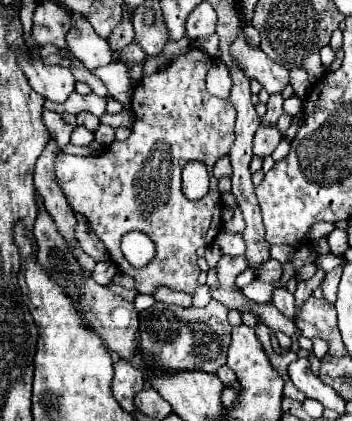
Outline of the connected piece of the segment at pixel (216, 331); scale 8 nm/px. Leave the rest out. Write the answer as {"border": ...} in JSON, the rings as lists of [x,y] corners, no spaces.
{"border":[[[156,302],[152,308],[138,314],[140,320],[140,348],[144,356],[154,358],[154,366],[164,370],[206,370],[216,372],[226,364],[226,350],[230,346],[228,310],[220,302],[210,302],[206,308],[180,308],[174,304]]]}

